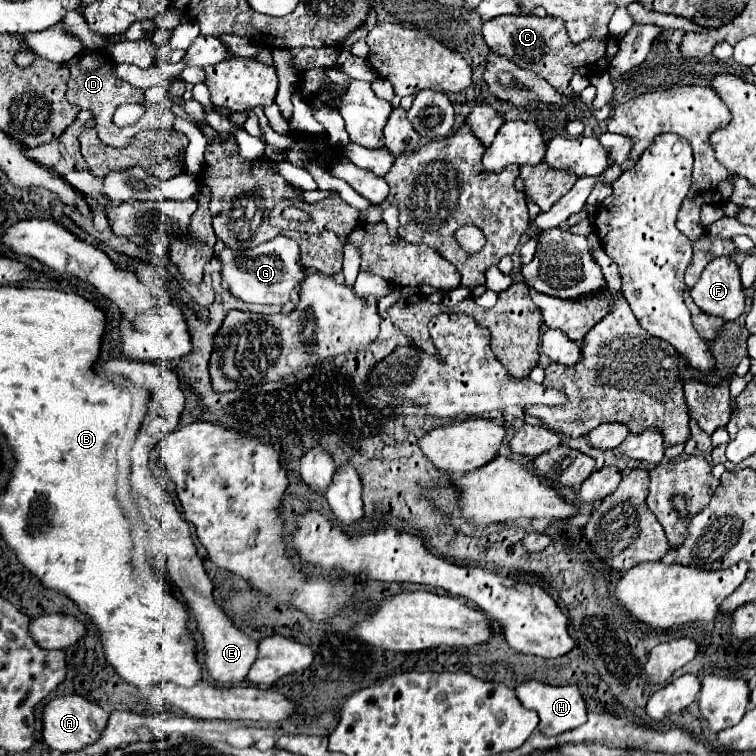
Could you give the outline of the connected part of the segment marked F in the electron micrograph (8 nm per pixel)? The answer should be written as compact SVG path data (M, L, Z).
M714 258L690 290L696 306L712 316L736 320L744 312L744 288L738 266L732 258Z

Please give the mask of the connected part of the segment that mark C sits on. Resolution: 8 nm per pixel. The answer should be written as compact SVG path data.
M496 16L482 26L482 36L492 52L506 56L516 66L524 66L544 78L550 86L554 86L560 94L568 90L568 82L574 72L584 72L592 66L592 74L600 74L610 66L610 60L616 56L616 38L608 36L608 40L588 38L580 44L574 44L564 28L564 22L554 16L538 18L538 16Z

